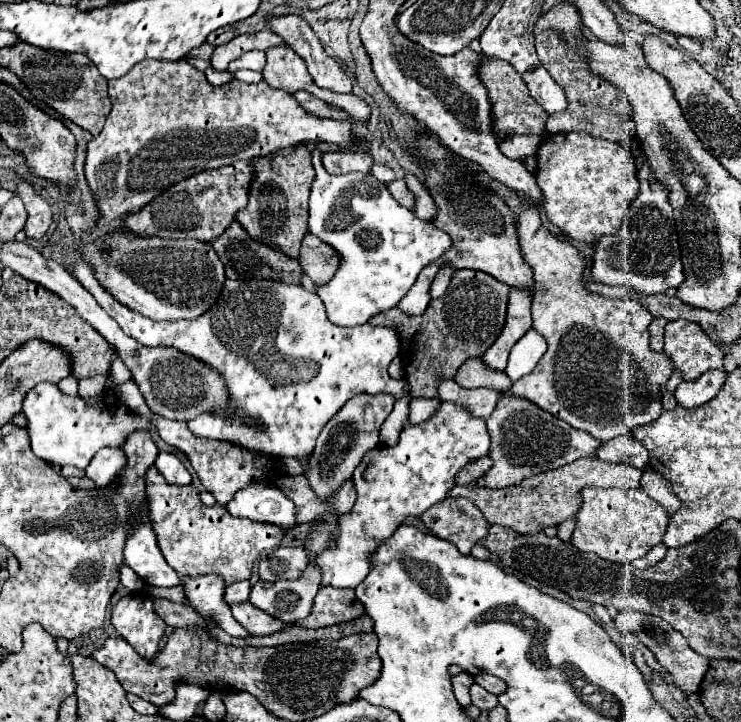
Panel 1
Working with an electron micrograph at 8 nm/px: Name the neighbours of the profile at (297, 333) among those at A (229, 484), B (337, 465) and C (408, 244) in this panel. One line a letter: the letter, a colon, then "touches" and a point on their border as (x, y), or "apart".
A: touches (230, 442)
B: touches (341, 408)
C: touches (330, 320)

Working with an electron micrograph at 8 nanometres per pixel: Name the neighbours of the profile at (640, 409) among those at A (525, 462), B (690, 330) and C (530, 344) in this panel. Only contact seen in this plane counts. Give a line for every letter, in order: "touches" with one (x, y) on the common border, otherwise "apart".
A: touches (555, 416)
B: touches (670, 358)
C: touches (540, 357)

